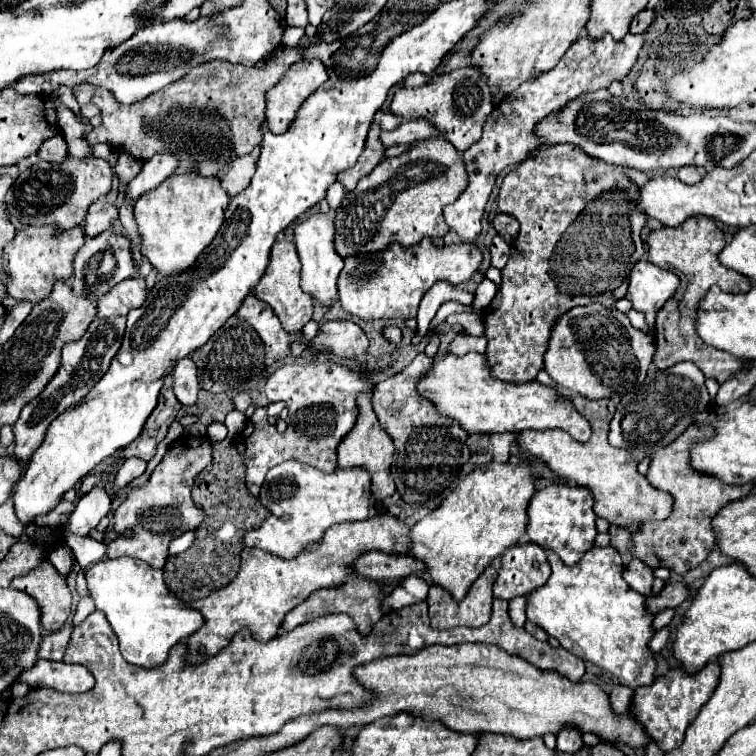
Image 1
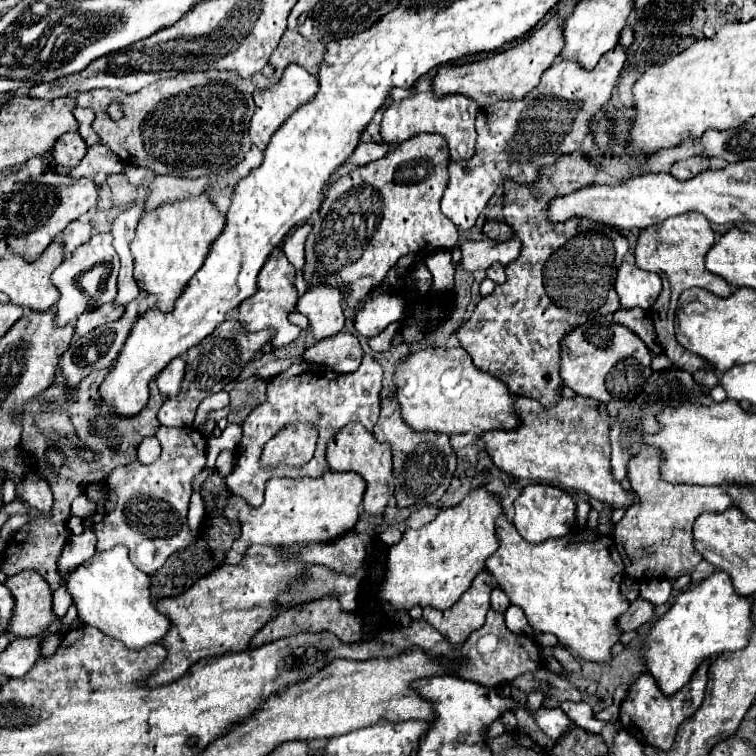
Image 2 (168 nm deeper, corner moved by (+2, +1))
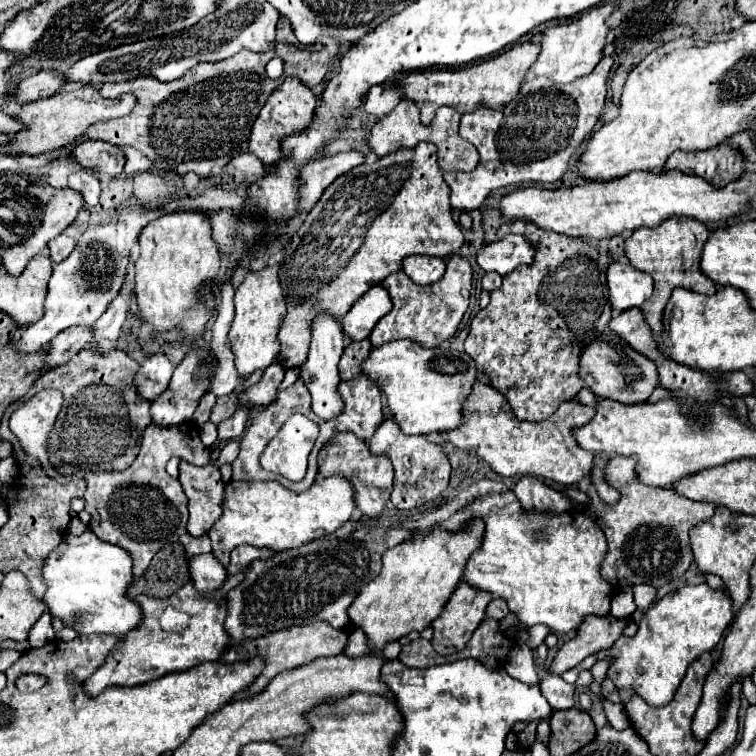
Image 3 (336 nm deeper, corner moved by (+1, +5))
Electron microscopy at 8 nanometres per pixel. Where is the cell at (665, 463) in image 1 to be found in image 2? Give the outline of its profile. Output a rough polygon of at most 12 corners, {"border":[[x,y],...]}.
{"border":[[663,456],[627,462],[637,496],[613,530],[623,574],[679,578],[703,558],[693,522],[723,486],[673,486]]}

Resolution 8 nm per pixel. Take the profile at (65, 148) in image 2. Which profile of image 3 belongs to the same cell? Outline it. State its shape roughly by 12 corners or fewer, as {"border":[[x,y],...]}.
{"border":[[80,140],[72,158],[118,176],[126,164],[114,144]]}

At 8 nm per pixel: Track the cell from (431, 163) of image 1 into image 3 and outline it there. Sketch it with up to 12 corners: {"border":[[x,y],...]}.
{"border":[[436,146],[336,178],[292,236],[282,366],[412,254],[464,244]]}

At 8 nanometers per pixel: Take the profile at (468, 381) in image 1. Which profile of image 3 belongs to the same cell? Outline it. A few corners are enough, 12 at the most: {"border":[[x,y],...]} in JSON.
{"border":[[396,340],[362,372],[404,434],[454,430],[478,380],[458,350]]}

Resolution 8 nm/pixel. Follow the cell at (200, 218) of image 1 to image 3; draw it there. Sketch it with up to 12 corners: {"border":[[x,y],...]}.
{"border":[[210,218],[140,232],[136,300],[156,332],[200,336],[222,276]]}

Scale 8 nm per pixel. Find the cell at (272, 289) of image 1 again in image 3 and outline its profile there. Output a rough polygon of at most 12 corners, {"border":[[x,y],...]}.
{"border":[[278,266],[236,288],[228,340],[242,376],[280,350],[286,298]]}

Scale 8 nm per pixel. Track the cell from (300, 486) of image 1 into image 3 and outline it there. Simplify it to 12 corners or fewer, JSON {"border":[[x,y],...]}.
{"border":[[344,476],[306,492],[226,484],[208,530],[228,566],[240,544],[288,550],[332,534],[356,508]]}

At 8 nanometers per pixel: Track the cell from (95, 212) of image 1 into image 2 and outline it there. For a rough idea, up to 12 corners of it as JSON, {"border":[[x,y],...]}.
{"border":[[71,222],[63,232],[65,254],[91,238],[91,224]]}

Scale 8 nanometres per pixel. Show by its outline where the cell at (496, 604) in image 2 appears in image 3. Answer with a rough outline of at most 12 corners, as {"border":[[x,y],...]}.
{"border":[[494,598],[486,616],[502,620],[508,614],[504,598]]}

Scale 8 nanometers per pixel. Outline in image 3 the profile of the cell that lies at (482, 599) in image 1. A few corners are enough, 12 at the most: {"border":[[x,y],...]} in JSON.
{"border":[[462,582],[432,622],[434,650],[460,652],[492,594]]}

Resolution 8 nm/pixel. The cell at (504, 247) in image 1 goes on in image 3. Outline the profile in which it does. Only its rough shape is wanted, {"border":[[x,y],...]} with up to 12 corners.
{"border":[[498,272],[482,276],[482,288],[488,292],[500,288],[502,276]]}

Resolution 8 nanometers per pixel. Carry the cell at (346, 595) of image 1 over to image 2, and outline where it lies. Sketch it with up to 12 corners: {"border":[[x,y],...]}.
{"border":[[333,596],[279,612],[249,648],[299,632],[361,640],[361,618]]}

